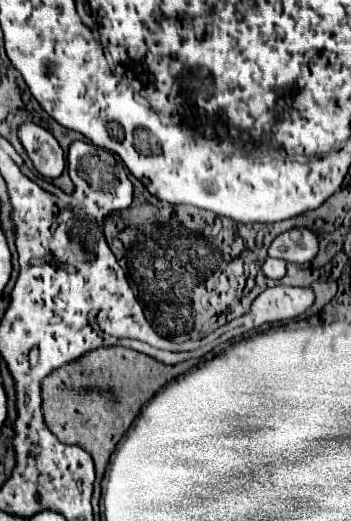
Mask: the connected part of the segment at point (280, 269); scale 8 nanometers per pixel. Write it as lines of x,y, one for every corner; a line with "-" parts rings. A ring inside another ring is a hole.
266,258
262,270
264,270
264,274
266,274
268,278
280,280
280,278
284,278
284,274
286,274
286,266
288,266
288,262
282,262
282,260
278,260
278,258
276,258
276,260
274,260
274,258

